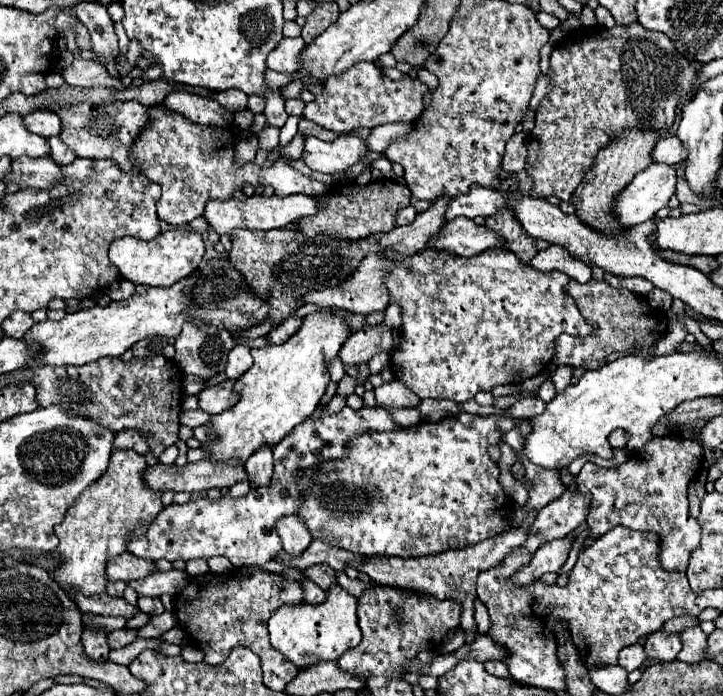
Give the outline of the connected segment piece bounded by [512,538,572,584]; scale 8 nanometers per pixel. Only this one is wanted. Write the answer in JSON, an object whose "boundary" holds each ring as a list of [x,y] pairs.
{"boundary":[[[562,538],[562,540],[552,540],[546,542],[536,554],[534,560],[530,562],[530,566],[520,568],[512,580],[514,584],[530,584],[536,578],[540,578],[544,572],[560,572],[560,568],[564,566],[568,552],[572,548],[572,540],[570,538]]]}

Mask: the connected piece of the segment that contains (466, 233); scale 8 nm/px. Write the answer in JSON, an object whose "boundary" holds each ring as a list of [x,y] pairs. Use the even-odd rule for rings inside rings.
{"boundary":[[[464,216],[446,222],[440,234],[428,244],[428,248],[448,250],[458,256],[476,256],[496,246],[502,246],[502,238],[498,238],[498,234],[486,230],[486,226],[474,224],[474,220]]]}

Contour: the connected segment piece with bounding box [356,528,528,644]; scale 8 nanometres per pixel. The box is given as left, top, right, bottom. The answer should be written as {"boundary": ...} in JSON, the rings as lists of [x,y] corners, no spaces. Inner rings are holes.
{"boundary":[[[510,528],[496,538],[482,540],[474,546],[466,546],[460,550],[446,550],[440,554],[428,554],[418,558],[390,558],[390,556],[370,556],[360,566],[358,572],[368,574],[376,584],[384,586],[400,586],[400,588],[414,588],[420,592],[428,592],[438,600],[456,600],[464,606],[462,610],[462,624],[460,628],[468,630],[468,644],[476,638],[476,622],[474,622],[474,600],[476,600],[476,578],[482,570],[494,568],[502,564],[502,560],[516,548],[520,548],[528,538],[528,530]]]}

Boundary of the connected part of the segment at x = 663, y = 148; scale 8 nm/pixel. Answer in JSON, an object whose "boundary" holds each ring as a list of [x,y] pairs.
{"boundary":[[[662,136],[652,152],[654,162],[664,162],[664,164],[678,164],[686,160],[686,148],[682,142],[678,142],[676,136]]]}

